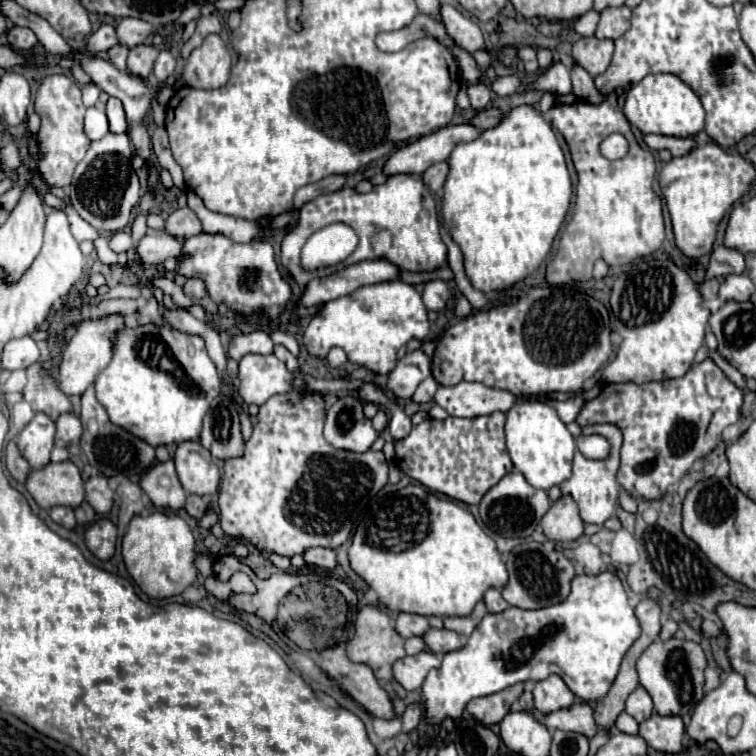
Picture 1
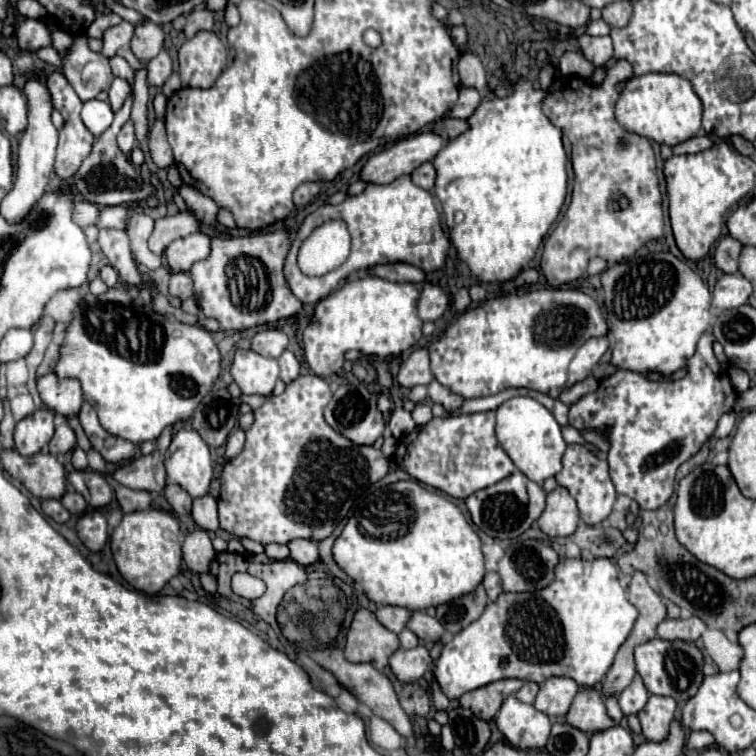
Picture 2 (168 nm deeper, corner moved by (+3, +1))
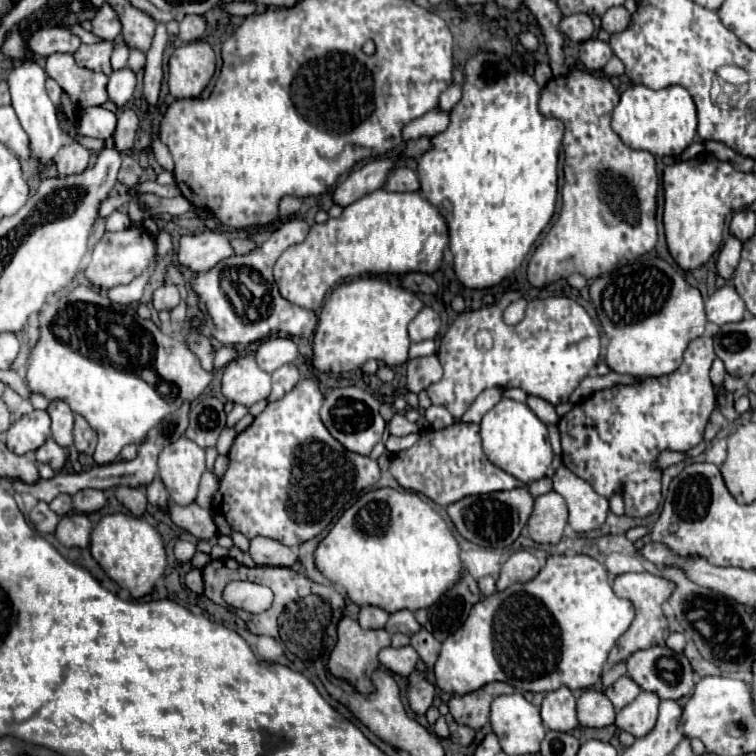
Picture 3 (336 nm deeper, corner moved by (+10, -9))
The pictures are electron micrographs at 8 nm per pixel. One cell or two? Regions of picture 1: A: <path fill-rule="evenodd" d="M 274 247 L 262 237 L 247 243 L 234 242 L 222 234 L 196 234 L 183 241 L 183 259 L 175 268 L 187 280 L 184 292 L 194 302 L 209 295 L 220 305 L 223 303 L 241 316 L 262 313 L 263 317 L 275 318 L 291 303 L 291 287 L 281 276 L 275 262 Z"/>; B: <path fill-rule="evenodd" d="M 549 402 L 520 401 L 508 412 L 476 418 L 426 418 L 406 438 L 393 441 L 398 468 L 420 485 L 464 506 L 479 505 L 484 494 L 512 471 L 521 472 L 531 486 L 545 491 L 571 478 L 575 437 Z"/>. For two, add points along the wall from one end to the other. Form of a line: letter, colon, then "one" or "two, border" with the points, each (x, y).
A: two, border (187, 279), (189, 277), (198, 277), (205, 285), (208, 294)
B: two, border (505, 412), (505, 448), (513, 468)

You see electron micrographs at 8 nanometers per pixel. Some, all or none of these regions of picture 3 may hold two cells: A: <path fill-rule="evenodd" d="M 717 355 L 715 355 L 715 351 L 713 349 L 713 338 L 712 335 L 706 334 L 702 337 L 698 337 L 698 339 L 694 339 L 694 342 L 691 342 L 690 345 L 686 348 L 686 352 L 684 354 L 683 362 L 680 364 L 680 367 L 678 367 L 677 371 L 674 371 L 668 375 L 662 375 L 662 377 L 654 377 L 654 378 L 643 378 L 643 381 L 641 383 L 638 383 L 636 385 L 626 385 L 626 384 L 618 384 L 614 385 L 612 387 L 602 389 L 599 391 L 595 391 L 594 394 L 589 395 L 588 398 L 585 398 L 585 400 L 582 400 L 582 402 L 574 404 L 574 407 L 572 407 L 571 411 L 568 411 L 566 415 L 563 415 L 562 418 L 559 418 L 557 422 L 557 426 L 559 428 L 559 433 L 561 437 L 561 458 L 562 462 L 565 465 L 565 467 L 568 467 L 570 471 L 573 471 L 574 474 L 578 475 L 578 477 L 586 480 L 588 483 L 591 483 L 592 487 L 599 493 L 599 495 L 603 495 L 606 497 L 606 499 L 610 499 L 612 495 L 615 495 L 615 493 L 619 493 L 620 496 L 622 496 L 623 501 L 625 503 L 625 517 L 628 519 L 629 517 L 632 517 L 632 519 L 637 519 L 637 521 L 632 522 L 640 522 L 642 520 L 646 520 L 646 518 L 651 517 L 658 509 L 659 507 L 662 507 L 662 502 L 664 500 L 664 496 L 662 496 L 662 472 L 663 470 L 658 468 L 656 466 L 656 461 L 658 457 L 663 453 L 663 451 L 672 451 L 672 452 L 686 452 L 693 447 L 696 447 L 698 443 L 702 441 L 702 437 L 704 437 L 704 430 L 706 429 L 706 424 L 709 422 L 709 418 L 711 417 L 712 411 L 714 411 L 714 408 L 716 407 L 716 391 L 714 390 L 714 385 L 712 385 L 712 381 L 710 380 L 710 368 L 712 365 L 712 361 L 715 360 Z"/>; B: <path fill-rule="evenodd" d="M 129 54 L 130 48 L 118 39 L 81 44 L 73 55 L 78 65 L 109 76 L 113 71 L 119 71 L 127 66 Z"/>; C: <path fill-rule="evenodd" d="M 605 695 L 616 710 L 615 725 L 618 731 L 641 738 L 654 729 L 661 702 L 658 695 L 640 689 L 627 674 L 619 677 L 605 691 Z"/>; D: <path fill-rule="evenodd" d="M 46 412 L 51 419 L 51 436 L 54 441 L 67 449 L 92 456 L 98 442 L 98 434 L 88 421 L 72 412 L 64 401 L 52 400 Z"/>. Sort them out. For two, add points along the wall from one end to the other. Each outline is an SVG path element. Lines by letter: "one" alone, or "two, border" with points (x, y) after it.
A: one
B: two, border (116, 41), (110, 58), (110, 66), (113, 70)
C: two, border (642, 690), (632, 702), (616, 712)
D: two, border (75, 414), (72, 426), (72, 447)

